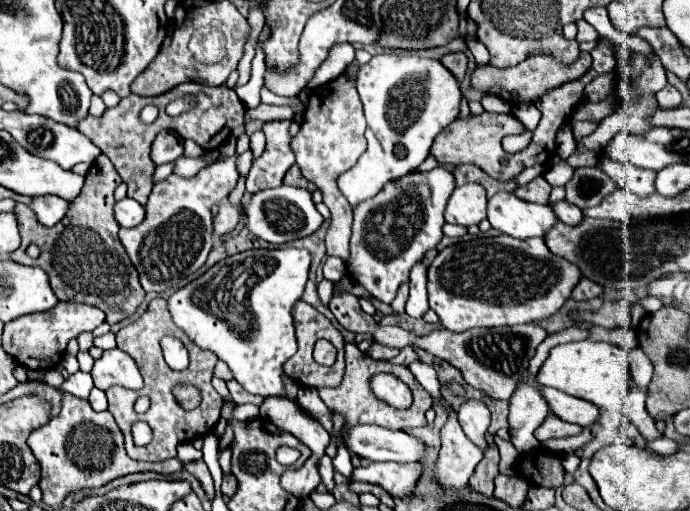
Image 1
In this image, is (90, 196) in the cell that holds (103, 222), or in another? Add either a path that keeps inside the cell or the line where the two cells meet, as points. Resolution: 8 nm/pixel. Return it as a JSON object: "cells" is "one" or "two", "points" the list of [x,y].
{"cells":"one","points":[[99,208]]}

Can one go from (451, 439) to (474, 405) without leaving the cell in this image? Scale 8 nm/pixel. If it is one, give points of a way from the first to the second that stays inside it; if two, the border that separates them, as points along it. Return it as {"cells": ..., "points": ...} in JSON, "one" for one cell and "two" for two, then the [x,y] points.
{"cells":"two","points":[[457,412],[457,421],[460,423],[464,434],[484,452]]}

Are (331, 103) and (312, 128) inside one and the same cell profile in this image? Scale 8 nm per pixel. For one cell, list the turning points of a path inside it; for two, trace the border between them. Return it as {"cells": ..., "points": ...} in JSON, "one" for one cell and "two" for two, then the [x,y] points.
{"cells":"one","points":[[322,117]]}

